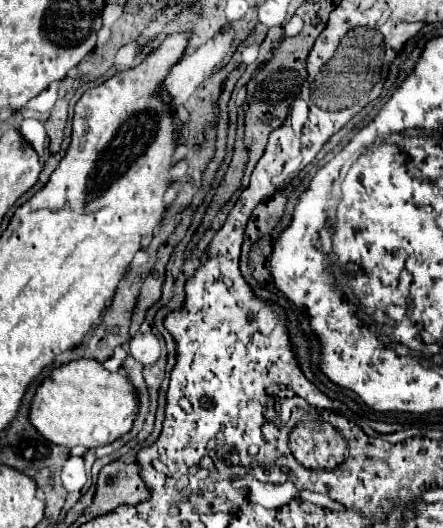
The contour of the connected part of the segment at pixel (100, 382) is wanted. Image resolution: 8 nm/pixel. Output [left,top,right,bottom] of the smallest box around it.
[30,359,138,449]

